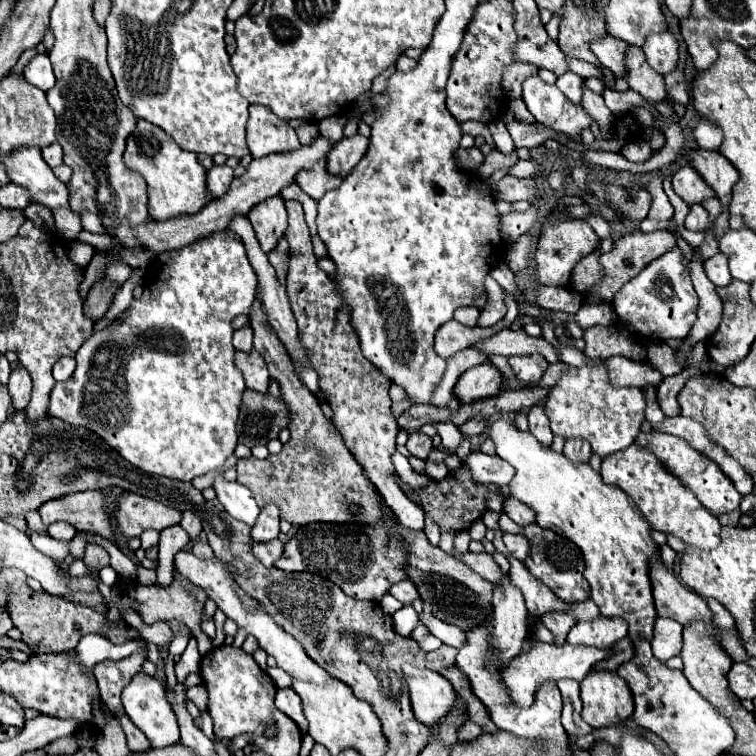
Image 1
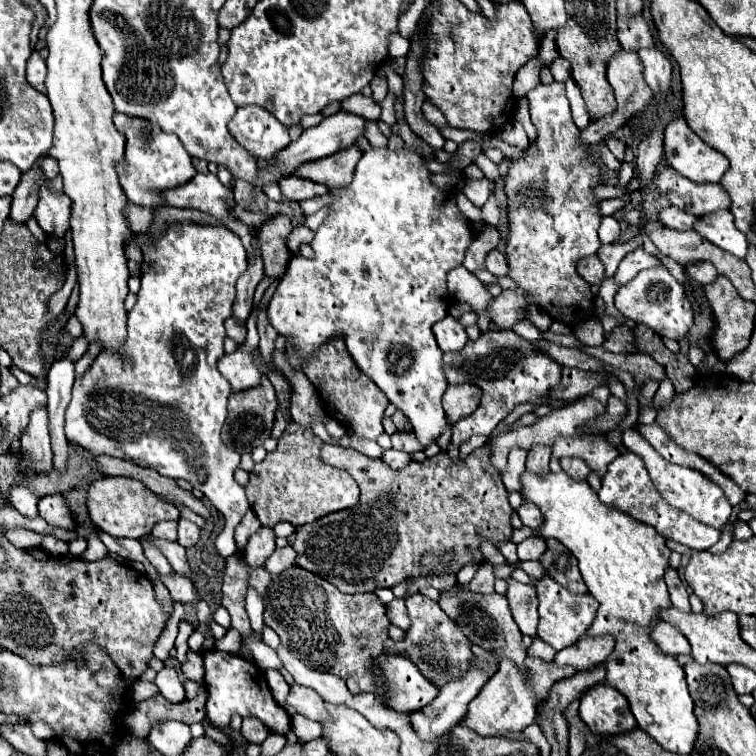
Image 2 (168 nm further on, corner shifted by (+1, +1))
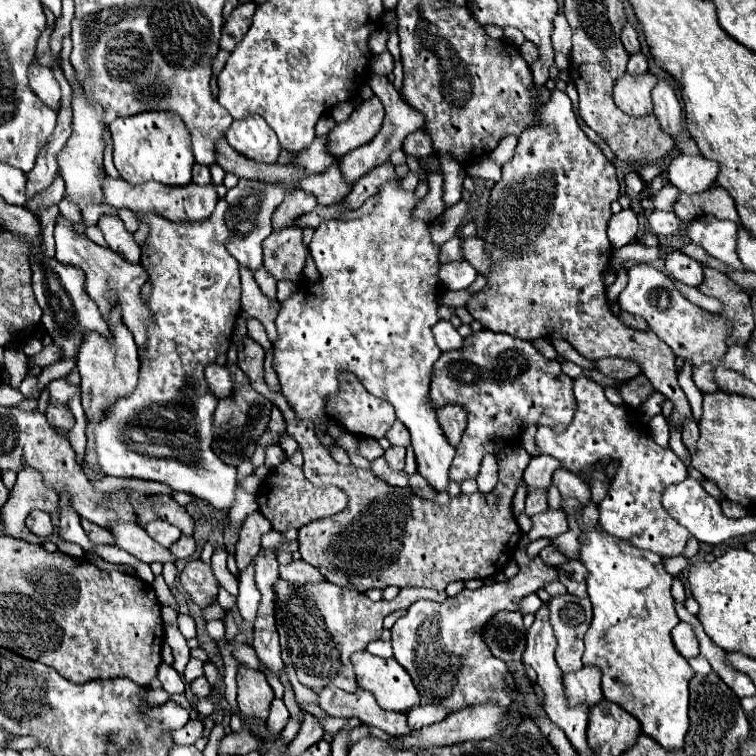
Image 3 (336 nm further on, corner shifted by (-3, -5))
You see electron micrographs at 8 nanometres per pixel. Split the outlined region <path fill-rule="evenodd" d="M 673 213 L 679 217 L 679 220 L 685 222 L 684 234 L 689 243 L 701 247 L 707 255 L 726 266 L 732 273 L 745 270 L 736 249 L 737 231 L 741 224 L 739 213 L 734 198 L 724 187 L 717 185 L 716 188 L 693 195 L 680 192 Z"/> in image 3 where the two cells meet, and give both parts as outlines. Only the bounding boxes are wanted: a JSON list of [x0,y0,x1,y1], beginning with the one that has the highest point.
[[673,185,741,224],[684,214,745,273]]

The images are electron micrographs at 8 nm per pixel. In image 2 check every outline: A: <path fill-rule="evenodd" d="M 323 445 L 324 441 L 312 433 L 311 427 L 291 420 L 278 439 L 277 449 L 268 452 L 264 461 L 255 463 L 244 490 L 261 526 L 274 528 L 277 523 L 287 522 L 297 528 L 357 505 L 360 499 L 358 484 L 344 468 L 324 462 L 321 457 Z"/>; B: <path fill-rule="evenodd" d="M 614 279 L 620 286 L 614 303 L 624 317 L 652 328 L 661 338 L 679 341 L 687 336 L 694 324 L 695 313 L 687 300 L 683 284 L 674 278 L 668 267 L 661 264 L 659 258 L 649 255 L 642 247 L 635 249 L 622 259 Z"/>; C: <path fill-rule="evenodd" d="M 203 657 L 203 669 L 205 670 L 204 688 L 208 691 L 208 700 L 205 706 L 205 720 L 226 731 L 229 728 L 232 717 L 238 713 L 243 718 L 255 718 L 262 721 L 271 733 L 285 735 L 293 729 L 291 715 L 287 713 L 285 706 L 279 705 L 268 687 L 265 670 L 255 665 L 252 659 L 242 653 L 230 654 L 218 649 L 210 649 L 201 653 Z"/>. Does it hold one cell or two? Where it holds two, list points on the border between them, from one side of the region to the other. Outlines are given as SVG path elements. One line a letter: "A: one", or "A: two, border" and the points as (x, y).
A: one
B: two, border (660, 264), (643, 268), (620, 287)
C: one

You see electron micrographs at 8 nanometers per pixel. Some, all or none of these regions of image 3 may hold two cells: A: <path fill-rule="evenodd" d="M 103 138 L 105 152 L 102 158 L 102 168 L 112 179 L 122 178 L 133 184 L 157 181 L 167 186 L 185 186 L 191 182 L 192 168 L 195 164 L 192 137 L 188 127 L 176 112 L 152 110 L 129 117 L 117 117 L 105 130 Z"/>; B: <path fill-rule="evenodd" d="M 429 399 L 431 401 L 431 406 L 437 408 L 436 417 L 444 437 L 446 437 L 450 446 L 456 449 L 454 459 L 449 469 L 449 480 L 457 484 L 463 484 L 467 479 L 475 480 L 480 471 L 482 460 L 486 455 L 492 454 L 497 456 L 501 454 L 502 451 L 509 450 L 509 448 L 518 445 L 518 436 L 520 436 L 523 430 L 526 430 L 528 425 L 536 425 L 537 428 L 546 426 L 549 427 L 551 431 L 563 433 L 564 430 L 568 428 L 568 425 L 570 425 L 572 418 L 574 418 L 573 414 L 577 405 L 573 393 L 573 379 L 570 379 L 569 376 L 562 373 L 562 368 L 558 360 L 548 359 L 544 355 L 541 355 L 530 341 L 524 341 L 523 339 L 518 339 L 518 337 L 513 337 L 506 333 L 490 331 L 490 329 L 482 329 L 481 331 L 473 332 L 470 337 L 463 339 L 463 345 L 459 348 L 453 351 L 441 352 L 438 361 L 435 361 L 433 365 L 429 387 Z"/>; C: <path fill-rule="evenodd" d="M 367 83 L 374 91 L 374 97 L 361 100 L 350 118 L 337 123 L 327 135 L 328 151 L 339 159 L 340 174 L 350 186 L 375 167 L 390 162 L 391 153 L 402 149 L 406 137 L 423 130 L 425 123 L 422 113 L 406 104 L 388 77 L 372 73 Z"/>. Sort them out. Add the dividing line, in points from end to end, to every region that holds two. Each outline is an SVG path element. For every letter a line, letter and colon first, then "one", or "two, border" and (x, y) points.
A: two, border (108, 127), (113, 146), (113, 164), (120, 177)
B: two, border (437, 408), (448, 403), (455, 403), (466, 413), (465, 428), (455, 448)
C: two, border (374, 95), (384, 107), (380, 128), (369, 141), (350, 150), (339, 160)

